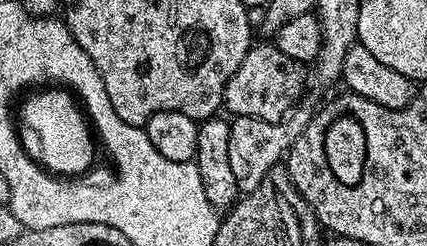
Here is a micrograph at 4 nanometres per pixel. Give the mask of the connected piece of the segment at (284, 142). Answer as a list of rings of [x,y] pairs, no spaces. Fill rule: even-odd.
[[[310,91],[283,121],[263,122],[262,119],[236,117],[231,122],[230,167],[234,174],[234,183],[238,183],[241,194],[254,191],[254,187],[258,187],[262,179],[266,179],[268,172],[287,158],[289,149],[304,134],[320,103],[317,93]]]

